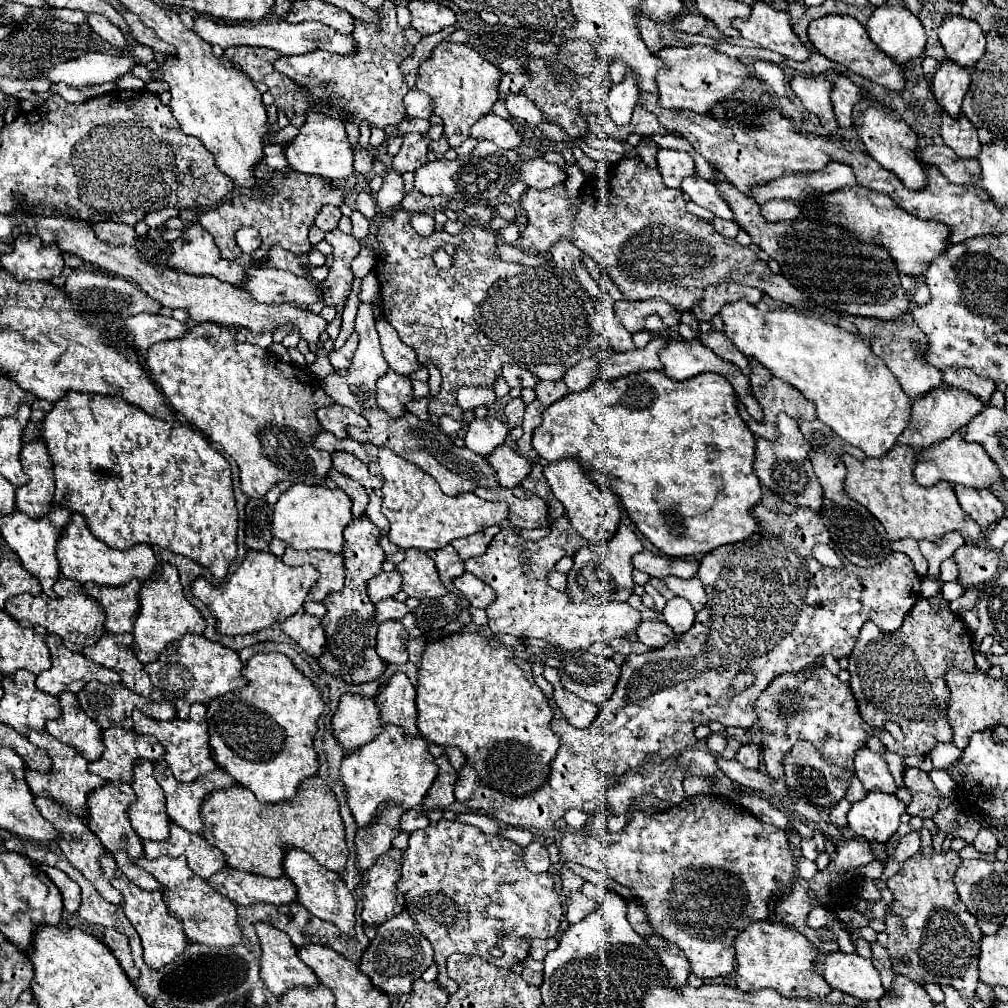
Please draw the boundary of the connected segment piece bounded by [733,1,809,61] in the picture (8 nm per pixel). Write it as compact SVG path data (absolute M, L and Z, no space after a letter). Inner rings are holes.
M755 3L751 9L749 19L741 21L735 19L733 27L739 29L741 37L749 39L757 47L767 47L783 57L795 59L795 61L807 61L809 51L799 41L799 37L793 33L791 23L787 19L787 13L771 9L767 3Z

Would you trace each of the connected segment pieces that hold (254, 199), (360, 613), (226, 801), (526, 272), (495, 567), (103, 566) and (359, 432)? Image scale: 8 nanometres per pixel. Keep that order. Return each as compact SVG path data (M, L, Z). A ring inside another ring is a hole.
M289 173L285 177L275 177L271 185L267 185L265 189L257 193L235 195L231 203L223 203L209 213L201 213L199 225L203 225L213 235L225 259L235 259L241 255L241 249L235 243L235 233L241 227L255 227L261 233L261 245L253 253L253 259L263 259L271 245L283 245L283 249L303 257L313 249L307 239L307 231L313 225L319 209L327 203L341 207L343 191L337 191L335 187L331 187L331 183L323 177L305 175L305 173Z
M353 519L345 533L343 533L343 565L345 565L345 587L341 593L331 593L323 605L327 607L327 615L323 617L323 629L333 631L333 629L343 629L343 625L347 625L347 629L359 629L365 631L365 625L375 625L373 615L375 615L375 605L371 603L369 595L367 595L367 581L375 575L381 573L381 563L385 561L385 553L383 549L377 545L379 543L379 529L367 519Z
M319 775L303 779L297 797L285 803L279 801L275 805L259 803L255 795L241 785L211 791L211 795L207 795L205 803L201 805L201 819L203 839L225 855L225 863L229 867L241 871L251 871L263 877L281 877L281 847L285 845L307 851L319 865L335 873L339 873L347 861L345 829L339 807L335 795Z
M395 209L377 229L377 239L385 247L375 265L375 275L381 283L383 315L395 327L401 341L417 351L421 365L435 363L443 377L441 393L437 397L429 397L429 415L451 415L461 421L463 411L455 399L457 389L465 385L493 387L505 365L519 365L539 379L557 381L563 379L569 367L575 367L581 359L595 355L603 345L603 337L599 337L593 329L593 299L575 281L575 277L571 273L559 275L547 267L527 267L503 261L495 253L497 235L491 229L465 225L457 235L433 231L429 237L421 237L413 231L409 213ZM443 243L453 243L457 247L457 255L453 257L455 263L449 271L439 271L433 263L433 253Z
M565 515L553 521L551 533L541 541L525 541L517 537L515 529L501 529L501 533L495 535L495 539L491 541L485 555L465 561L465 569L495 591L497 599L493 601L493 605L515 605L517 613L521 613L521 621L513 623L513 613L501 613L501 609L493 611L491 605L485 609L489 617L489 629L495 635L509 633L515 637L539 637L555 647L561 647L563 651L589 649L597 641L625 637L633 633L641 621L641 613L629 603L571 603L567 599L567 593L547 585L545 577L555 567L555 563L565 555L573 557L579 547L587 545L589 543L571 529L571 523Z
M73 513L71 521L63 527L61 539L57 541L57 561L59 569L65 577L77 579L79 583L97 583L97 585L125 585L131 577L137 577L139 581L145 581L157 571L157 557L151 547L147 545L135 545L127 551L111 549L103 541L97 541L91 531L85 525L85 517L79 513Z
M367 409L365 413L369 427L349 427L349 433L359 443L373 443L375 447L389 447L395 455L403 457L409 463L415 463L419 469L429 473L441 487L445 495L461 495L475 491L477 487L499 487L495 471L489 461L471 453L467 447L457 447L437 423L421 421L413 413L405 413L399 419L391 419L383 409Z

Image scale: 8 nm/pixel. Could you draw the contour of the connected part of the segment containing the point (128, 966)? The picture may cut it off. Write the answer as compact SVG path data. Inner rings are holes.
M107 929L105 931L105 945L115 953L115 957L119 959L121 967L125 969L127 977L129 979L137 979L139 977L139 969L135 967L133 963L133 957L131 957L131 947L129 947L129 941L123 933L115 931L115 929Z

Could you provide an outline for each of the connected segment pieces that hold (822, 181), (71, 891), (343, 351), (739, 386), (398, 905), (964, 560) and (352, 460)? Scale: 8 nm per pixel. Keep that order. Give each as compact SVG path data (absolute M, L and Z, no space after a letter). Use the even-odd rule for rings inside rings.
M833 161L819 173L783 173L783 177L767 181L767 185L755 185L749 197L753 197L757 205L765 205L771 199L791 199L803 203L807 193L829 193L855 183L853 169Z
M41 865L41 869L47 873L47 877L59 887L61 895L63 895L63 907L65 911L69 913L75 913L81 905L81 889L75 881L71 881L63 871L59 871L57 867L47 867L47 865Z
M353 333L339 351L329 355L329 361L335 367L335 371L345 371L351 365L351 357L353 357L355 349L357 349L357 333Z
M667 339L667 347L659 353L659 357L661 357L663 365L665 365L665 369L663 369L665 375L667 375L669 379L675 379L675 381L685 381L685 379L695 377L695 375L705 373L705 371L723 375L723 377L733 385L733 389L735 389L737 397L741 399L741 403L745 405L747 413L749 413L755 421L763 421L763 411L761 411L761 405L757 403L757 399L755 399L753 393L751 393L749 377L745 377L737 365L731 365L729 361L723 361L719 355L715 355L711 349L707 349L699 339L691 339L691 341L671 341L671 339Z
M389 849L387 853L383 853L383 857L379 857L379 861L371 869L363 871L361 883L357 885L357 895L363 901L363 913L361 913L363 927L379 927L381 923L385 923L387 919L395 917L397 913L401 913L405 909L403 893L397 891L397 887L395 887L395 883L401 877L401 855L403 855L403 851Z
M961 545L953 553L953 559L959 567L957 583L963 585L965 589L989 581L999 565L999 557L995 549L983 549L977 545Z
M337 451L333 453L333 469L337 469L339 473L355 479L357 483L361 483L365 489L381 489L383 487L383 479L381 477L373 477L367 471L367 465L363 465L357 457L353 457L351 453L343 453Z

